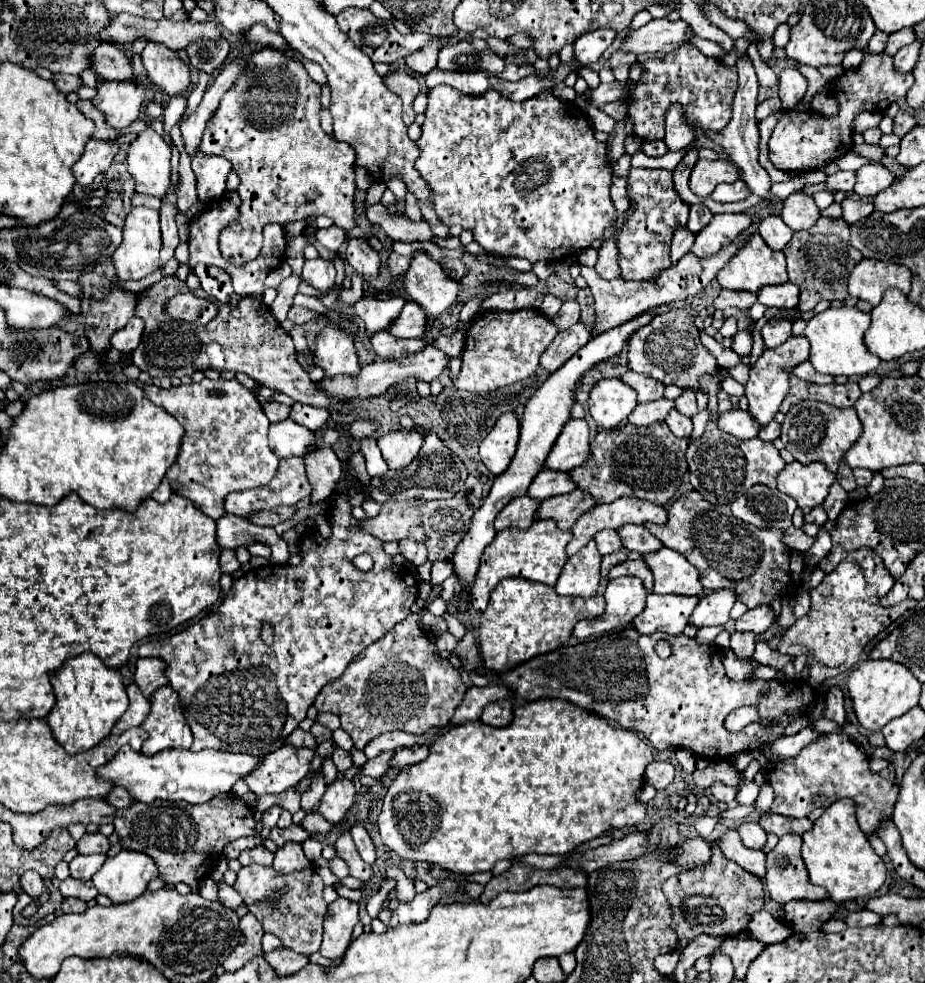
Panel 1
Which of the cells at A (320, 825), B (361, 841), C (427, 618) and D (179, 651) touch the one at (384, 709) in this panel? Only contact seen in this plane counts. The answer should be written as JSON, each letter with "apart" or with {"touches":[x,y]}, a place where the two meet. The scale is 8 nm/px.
{"A":"apart","B":"apart","C":{"touches":[419,625]},"D":{"touches":[359,654]}}

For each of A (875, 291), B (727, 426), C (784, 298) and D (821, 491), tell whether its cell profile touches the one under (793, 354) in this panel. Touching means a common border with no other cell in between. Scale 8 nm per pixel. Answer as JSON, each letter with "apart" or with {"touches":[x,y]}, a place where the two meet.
{"A":"apart","B":{"touches":[754,418]},"C":"apart","D":"apart"}

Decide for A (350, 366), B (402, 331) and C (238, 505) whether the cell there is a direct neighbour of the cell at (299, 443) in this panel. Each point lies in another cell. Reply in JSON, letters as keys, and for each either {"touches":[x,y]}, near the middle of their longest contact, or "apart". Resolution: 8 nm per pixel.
{"A":"apart","B":"apart","C":{"touches":[293,455]}}

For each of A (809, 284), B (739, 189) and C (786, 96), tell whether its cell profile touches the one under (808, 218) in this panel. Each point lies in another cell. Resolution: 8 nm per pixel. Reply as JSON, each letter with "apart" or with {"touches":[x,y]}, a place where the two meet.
{"A":{"touches":[808,227]},"B":"apart","C":"apart"}

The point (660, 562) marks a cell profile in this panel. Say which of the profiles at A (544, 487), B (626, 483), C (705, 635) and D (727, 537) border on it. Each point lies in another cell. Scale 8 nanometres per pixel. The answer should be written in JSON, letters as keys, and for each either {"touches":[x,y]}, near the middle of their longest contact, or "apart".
{"A":"apart","B":"apart","C":"apart","D":{"touches":[690,563]}}

